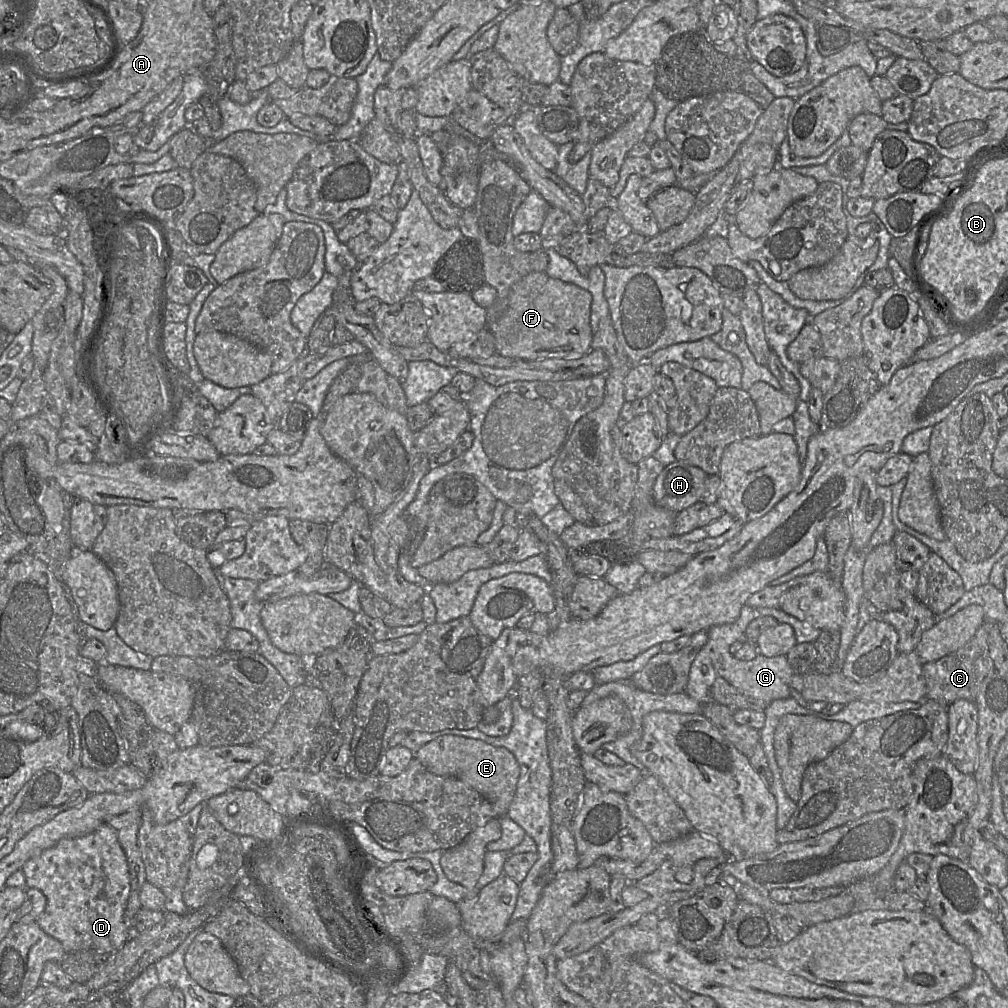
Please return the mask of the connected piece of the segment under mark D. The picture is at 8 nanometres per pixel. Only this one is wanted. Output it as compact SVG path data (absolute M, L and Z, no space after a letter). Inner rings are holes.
M105 823L90 834L64 838L28 860L21 870L26 878L26 887L39 889L47 898L46 908L36 922L43 931L62 944L67 954L94 950L109 956L119 951L130 939L133 930L125 922L125 910L130 895L129 867L114 828Z

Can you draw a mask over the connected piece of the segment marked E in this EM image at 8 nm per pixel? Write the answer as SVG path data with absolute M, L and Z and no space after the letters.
M444 735L422 746L415 757L432 774L461 780L490 802L498 817L505 816L515 795L520 767L506 748L457 735Z

